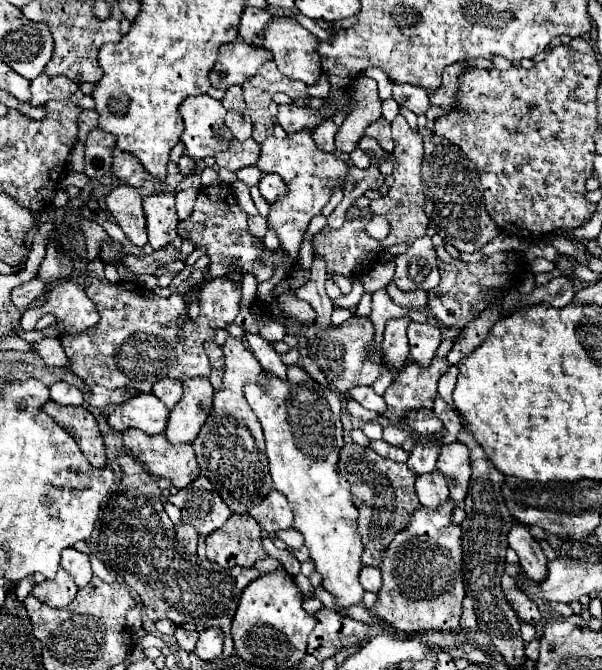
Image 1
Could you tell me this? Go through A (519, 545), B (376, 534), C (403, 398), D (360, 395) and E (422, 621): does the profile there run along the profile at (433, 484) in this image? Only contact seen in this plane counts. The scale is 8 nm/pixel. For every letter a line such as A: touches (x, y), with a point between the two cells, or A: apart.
A: apart
B: touches (415, 492)
C: apart
D: apart
E: touches (435, 506)

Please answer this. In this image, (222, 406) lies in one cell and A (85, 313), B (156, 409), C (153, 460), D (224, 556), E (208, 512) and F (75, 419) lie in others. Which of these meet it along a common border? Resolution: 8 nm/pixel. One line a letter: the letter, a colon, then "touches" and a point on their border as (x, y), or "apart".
A: apart
B: apart
C: touches (196, 458)
D: touches (240, 513)
E: touches (217, 491)
F: apart

